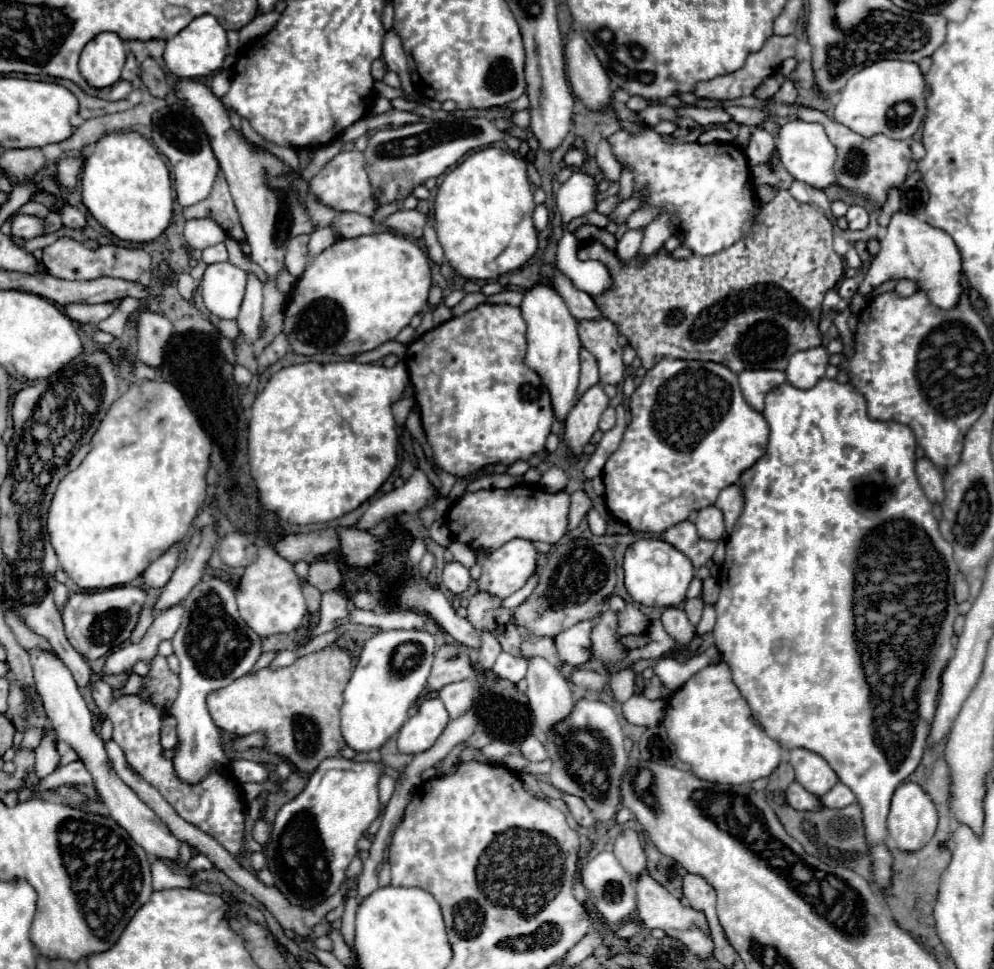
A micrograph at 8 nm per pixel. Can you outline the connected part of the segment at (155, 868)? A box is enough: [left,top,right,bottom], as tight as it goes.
[151,860,193,890]

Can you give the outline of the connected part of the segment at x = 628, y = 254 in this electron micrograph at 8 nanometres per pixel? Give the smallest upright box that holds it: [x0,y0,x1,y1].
[615,230,643,264]

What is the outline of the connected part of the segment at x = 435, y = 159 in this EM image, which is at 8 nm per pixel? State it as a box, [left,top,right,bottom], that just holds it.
[365,116,503,204]

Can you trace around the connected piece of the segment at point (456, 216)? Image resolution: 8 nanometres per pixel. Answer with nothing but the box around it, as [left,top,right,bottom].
[435,148,537,280]

